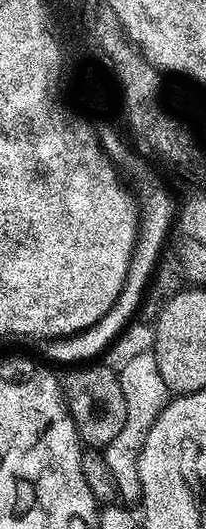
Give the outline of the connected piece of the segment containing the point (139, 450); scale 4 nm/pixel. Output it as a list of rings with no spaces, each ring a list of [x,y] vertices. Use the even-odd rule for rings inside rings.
[[[150,354],[139,355],[133,358],[124,368],[119,369],[117,374],[121,381],[121,393],[125,393],[125,413],[127,414],[127,420],[125,421],[125,429],[121,429],[121,433],[117,433],[117,437],[113,437],[113,441],[103,451],[103,456],[113,473],[113,481],[115,482],[118,498],[124,504],[135,505],[143,498],[139,458],[143,453],[147,430],[157,421],[157,417],[163,411],[164,404],[162,402],[151,403],[153,359]]]

